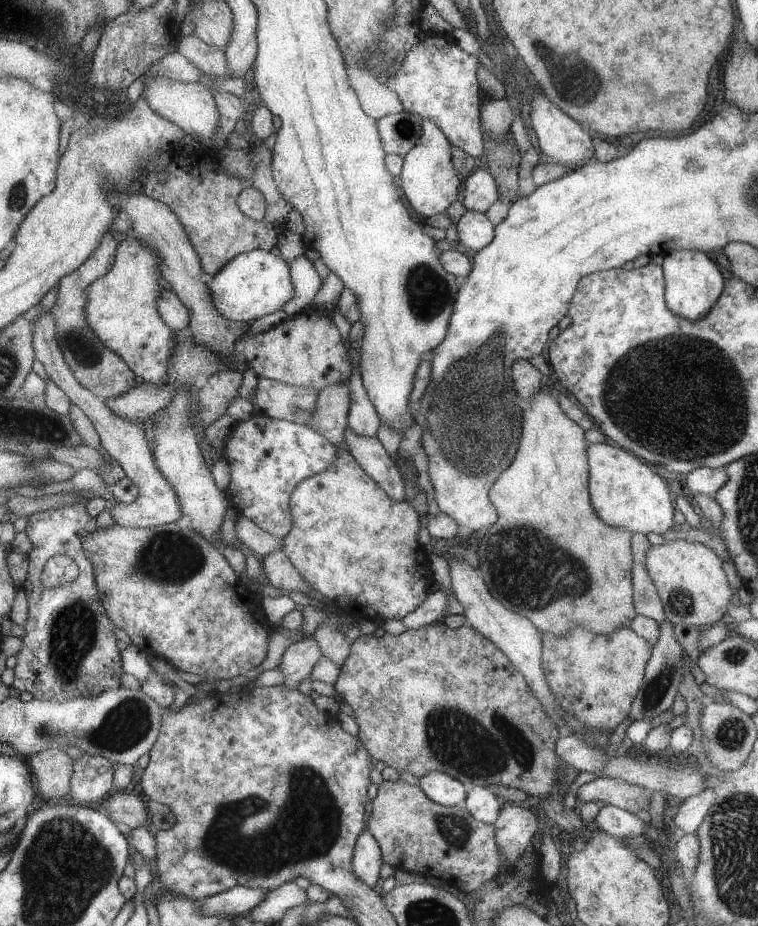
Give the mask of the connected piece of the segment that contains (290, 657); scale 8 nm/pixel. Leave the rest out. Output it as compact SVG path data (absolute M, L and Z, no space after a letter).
M308 637L291 644L279 656L277 670L281 672L284 682L281 684L287 690L295 690L301 680L310 677L315 662L321 657L317 642Z

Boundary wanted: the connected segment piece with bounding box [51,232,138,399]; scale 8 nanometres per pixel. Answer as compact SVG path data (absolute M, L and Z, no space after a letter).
M111 232L105 234L101 240L101 246L91 254L90 258L87 258L87 261L78 270L67 274L59 282L57 303L51 310L51 314L55 316L59 348L65 356L67 364L73 370L75 378L81 386L103 399L121 396L121 394L129 392L135 388L138 377L131 366L125 362L125 358L119 356L115 350L111 350L103 342L103 338L99 338L99 334L95 334L95 330L91 328L91 324L87 320L87 304L89 304L87 288L115 267L119 244Z

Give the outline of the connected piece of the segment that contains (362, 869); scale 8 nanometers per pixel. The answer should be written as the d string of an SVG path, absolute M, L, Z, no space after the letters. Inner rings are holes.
M363 830L354 845L351 872L369 888L373 888L379 877L382 862L381 848L369 831Z

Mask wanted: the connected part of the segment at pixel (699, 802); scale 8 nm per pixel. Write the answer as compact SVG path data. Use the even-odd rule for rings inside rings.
M704 788L698 794L689 796L683 804L679 804L677 816L674 816L670 822L682 831L683 836L693 834L693 830L699 826L703 814L707 813L711 802L713 802L713 790Z

